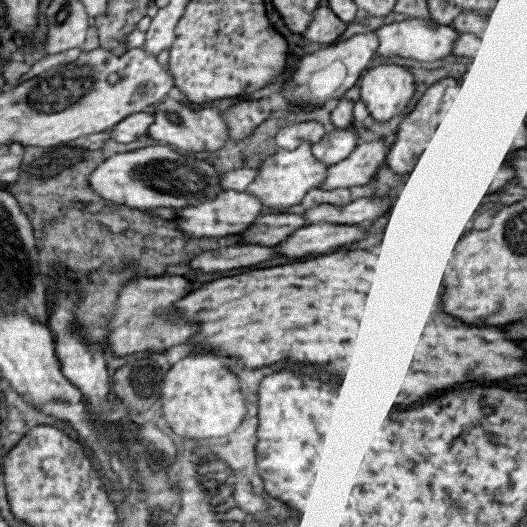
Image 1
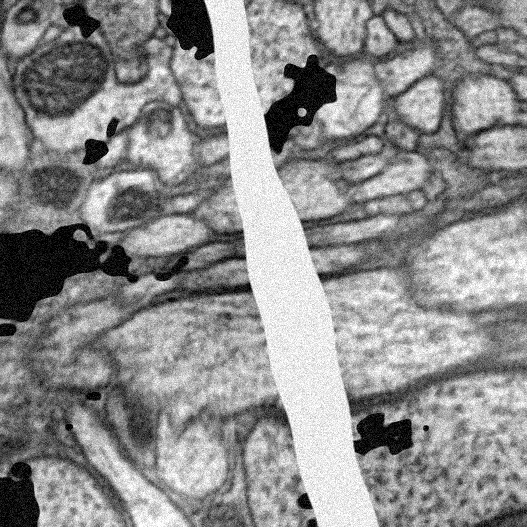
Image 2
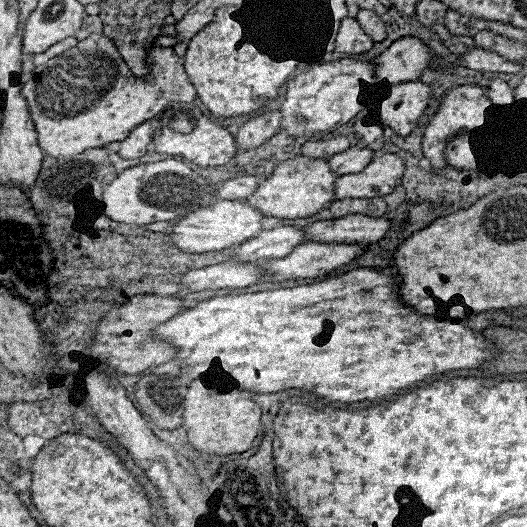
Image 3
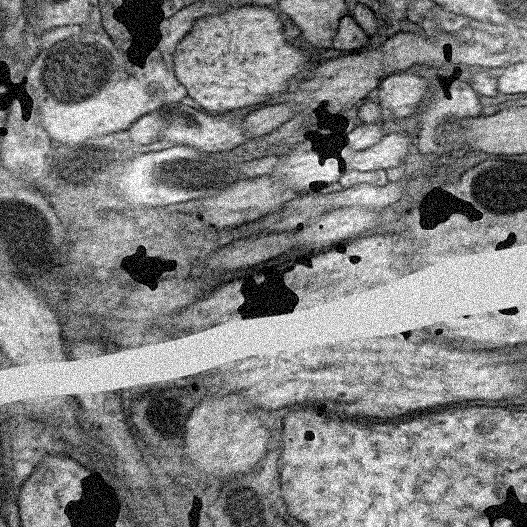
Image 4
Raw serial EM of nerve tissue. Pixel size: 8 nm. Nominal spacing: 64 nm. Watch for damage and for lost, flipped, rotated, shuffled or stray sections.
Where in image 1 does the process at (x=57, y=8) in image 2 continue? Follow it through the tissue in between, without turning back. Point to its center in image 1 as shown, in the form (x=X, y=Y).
(x=91, y=43)

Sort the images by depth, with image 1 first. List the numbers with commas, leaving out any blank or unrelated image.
1, 4, 3, 2

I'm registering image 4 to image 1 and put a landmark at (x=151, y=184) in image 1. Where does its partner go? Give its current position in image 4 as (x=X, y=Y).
(x=182, y=181)

